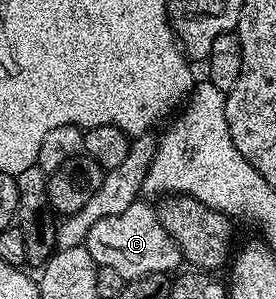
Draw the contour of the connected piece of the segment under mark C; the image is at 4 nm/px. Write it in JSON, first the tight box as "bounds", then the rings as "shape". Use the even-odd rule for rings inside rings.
{"bounds":[85,202,181,282],"shape":[[[137,202],[133,206],[128,206],[122,214],[113,214],[113,218],[101,218],[101,222],[95,223],[93,230],[89,230],[85,241],[85,247],[89,250],[89,254],[93,254],[96,264],[101,268],[109,266],[117,270],[117,274],[121,274],[125,282],[139,280],[142,276],[149,274],[161,274],[162,272],[171,274],[180,267],[178,264],[181,264],[179,247],[175,245],[175,240],[169,234],[169,230],[165,230],[165,226],[159,221],[158,211],[143,203],[147,202]]]}

